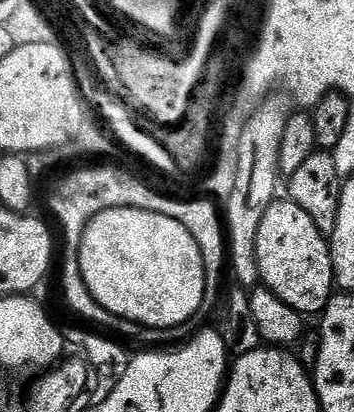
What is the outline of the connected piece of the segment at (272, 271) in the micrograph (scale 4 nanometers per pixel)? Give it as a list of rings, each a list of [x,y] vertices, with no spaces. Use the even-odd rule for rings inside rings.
[[[289,197],[276,198],[257,229],[257,265],[262,286],[304,317],[318,316],[327,307],[336,286],[331,245],[323,228]]]

